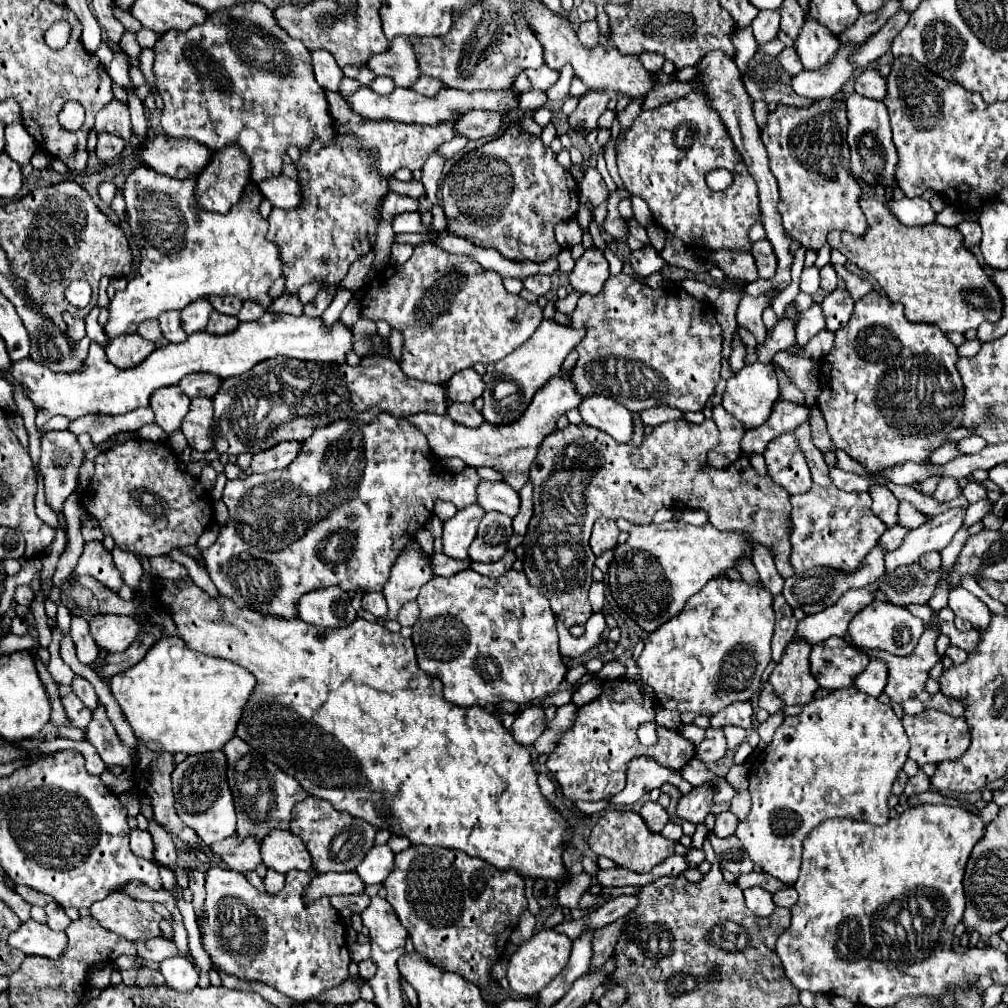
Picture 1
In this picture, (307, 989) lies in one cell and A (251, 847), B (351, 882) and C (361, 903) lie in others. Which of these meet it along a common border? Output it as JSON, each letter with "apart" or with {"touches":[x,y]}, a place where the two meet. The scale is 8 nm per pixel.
{"A":{"touches":[235,870]},"B":{"touches":[308,886]},"C":{"touches":[333,904]}}

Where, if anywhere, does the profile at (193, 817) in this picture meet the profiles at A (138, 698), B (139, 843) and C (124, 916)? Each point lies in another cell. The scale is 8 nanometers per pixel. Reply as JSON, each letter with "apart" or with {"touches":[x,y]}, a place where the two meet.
{"A":{"touches":[204,752]},"B":"apart","C":"apart"}

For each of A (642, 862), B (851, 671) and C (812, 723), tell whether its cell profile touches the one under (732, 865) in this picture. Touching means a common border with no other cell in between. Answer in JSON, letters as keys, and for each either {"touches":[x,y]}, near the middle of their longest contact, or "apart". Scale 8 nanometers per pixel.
{"A":"apart","B":"apart","C":{"touches":[744,848]}}

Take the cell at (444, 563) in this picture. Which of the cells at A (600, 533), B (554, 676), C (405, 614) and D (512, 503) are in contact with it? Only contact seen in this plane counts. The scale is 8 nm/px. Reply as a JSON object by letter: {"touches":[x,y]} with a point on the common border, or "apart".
{"A":"apart","B":{"touches":[451,575]},"C":"apart","D":"apart"}

